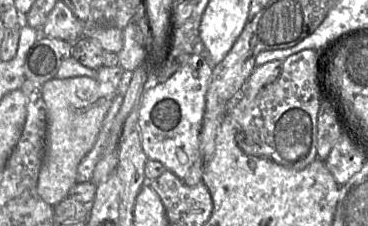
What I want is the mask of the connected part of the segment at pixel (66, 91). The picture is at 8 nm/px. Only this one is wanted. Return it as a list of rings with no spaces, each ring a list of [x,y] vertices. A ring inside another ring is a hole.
[[[77,76],[47,81],[42,86],[42,96],[46,106],[47,131],[37,192],[45,202],[54,206],[66,198],[69,190],[76,184],[78,165],[95,144],[116,94],[101,93],[96,79]]]

